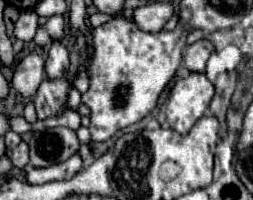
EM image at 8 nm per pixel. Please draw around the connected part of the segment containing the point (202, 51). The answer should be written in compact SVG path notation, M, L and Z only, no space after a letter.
M197 40L195 44L187 46L185 50L185 58L183 58L183 64L187 70L191 72L205 72L205 64L213 52L213 44L209 40Z

